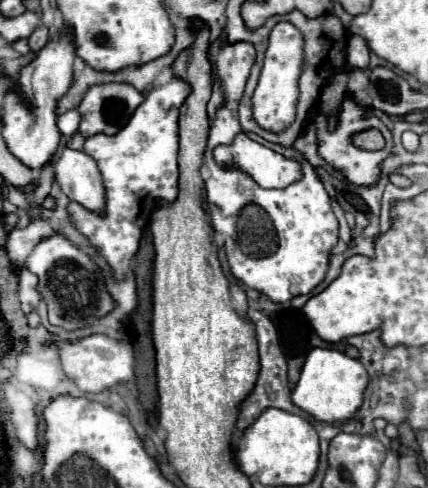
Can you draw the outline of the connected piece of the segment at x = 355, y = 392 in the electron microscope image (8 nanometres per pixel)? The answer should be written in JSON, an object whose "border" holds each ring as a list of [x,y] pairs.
{"border":[[[314,348],[302,366],[300,380],[292,392],[292,402],[318,422],[344,424],[350,422],[358,412],[358,408],[362,406],[362,394],[366,384],[368,384],[368,372],[358,360],[338,350]]]}

